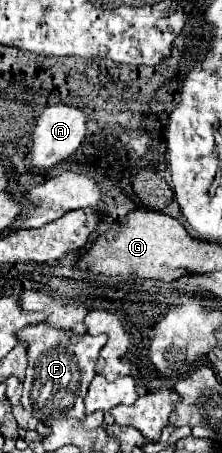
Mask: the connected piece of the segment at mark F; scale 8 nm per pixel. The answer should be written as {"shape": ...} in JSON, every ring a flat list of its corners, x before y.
{"shape":[[39,322,35,326,27,326,21,330,19,340,29,344,29,366,25,376,23,390,23,406,35,414,39,420,53,420,61,416,85,416,83,398,91,378,95,376,95,366,99,352,107,344,107,336,91,336,91,334,75,334,73,330,55,328,47,322]]}

